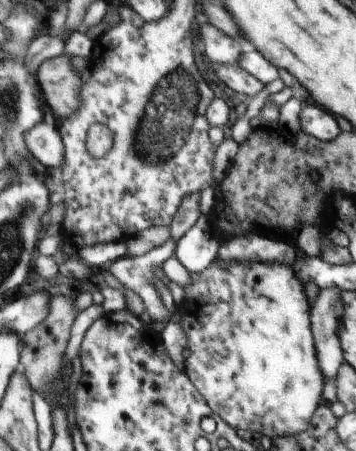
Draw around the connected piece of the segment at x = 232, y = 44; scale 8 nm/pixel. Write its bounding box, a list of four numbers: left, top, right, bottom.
[197,22,246,64]

